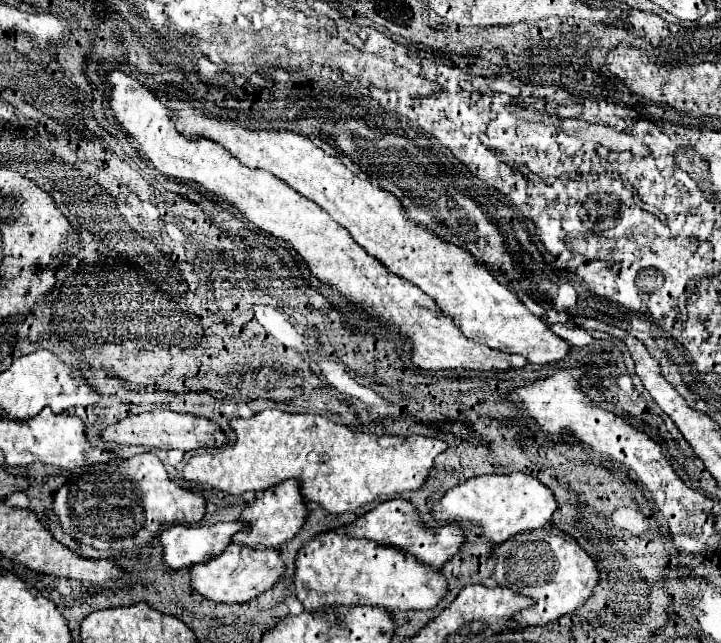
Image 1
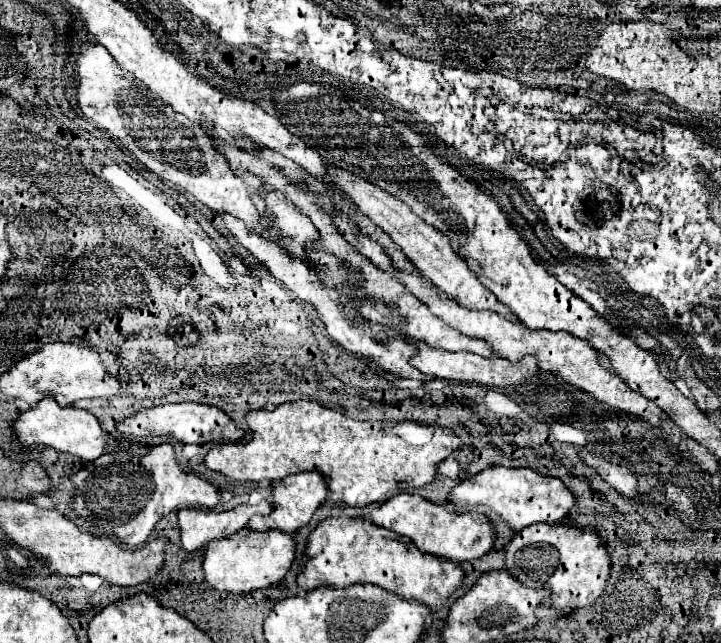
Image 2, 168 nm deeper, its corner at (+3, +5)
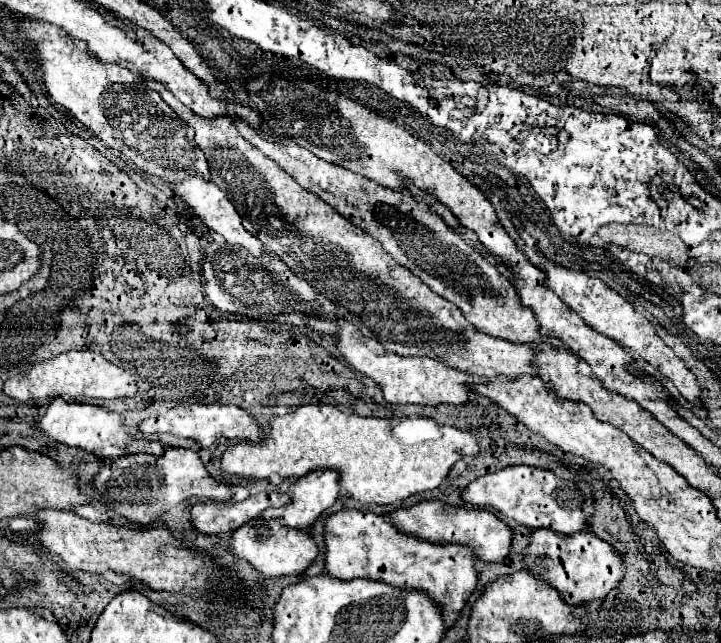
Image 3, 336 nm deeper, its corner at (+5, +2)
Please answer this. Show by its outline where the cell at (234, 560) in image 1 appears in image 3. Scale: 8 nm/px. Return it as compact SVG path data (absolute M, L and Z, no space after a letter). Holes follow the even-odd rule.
M255 518L243 524L243 528L233 532L231 546L239 558L251 562L259 572L263 572L269 578L285 574L303 574L317 560L319 554L317 542L307 530L281 526L275 518Z

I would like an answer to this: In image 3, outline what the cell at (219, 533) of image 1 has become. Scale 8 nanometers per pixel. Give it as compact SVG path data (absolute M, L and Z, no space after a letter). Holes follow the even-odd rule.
M269 490L251 495L243 502L199 502L191 510L191 520L203 534L223 534L237 530L271 504L284 506L288 502L290 496L287 493Z

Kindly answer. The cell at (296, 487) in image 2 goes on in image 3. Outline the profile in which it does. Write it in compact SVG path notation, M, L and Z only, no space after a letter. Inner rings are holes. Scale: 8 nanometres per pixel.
M315 470L299 478L293 486L293 504L279 510L277 520L291 528L311 528L313 522L339 498L339 474L335 470Z

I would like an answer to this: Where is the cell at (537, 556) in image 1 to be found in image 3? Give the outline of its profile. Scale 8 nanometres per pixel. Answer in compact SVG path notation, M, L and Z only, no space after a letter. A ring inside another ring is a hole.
M547 528L533 530L531 544L525 554L525 566L533 576L541 576L541 580L547 580L571 606L605 598L613 588L617 588L625 574L621 554L609 542L601 540L589 530L567 536Z

